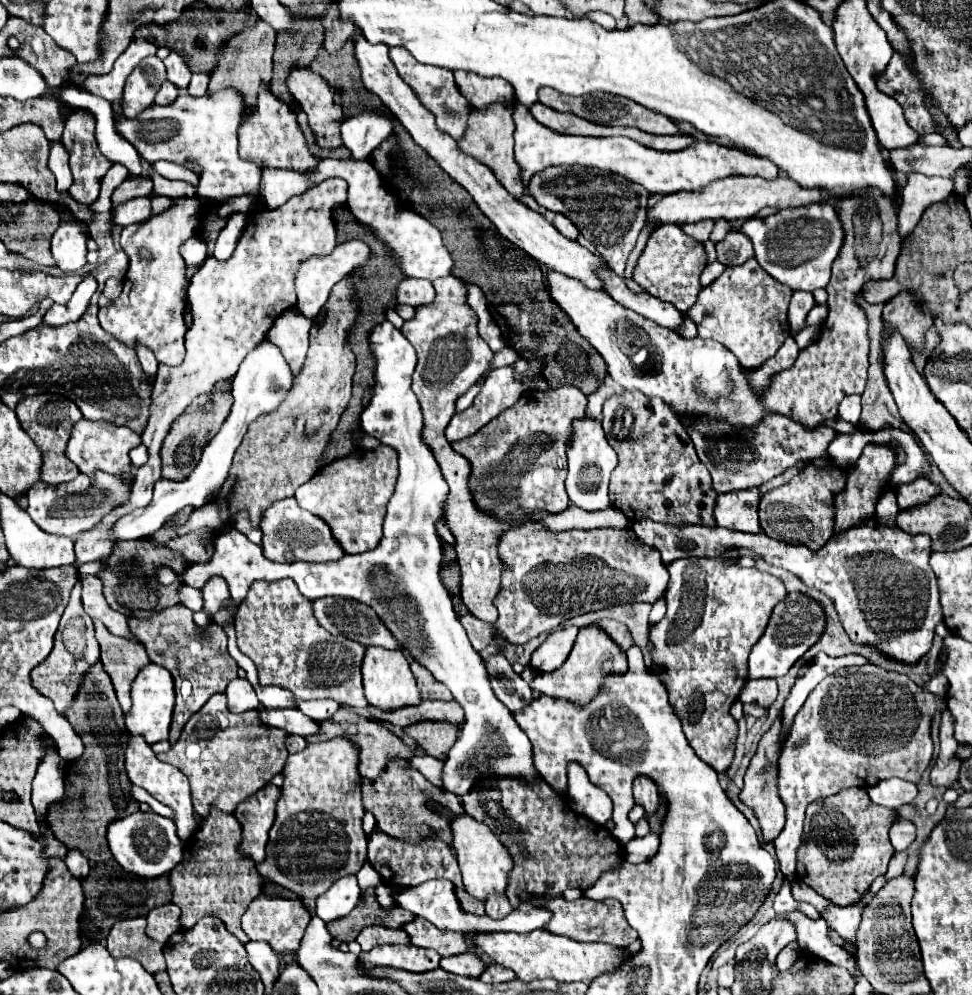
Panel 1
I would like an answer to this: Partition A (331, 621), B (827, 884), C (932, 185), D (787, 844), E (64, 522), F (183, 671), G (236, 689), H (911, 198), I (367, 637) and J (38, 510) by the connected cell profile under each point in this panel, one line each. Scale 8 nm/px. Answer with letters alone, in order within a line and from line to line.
A I
B
C H
D
E J
F
G

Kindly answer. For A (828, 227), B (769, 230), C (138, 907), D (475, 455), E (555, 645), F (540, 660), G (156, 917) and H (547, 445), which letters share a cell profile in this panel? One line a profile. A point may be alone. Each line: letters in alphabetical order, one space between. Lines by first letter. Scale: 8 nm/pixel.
A B
C
D H
E F
G

